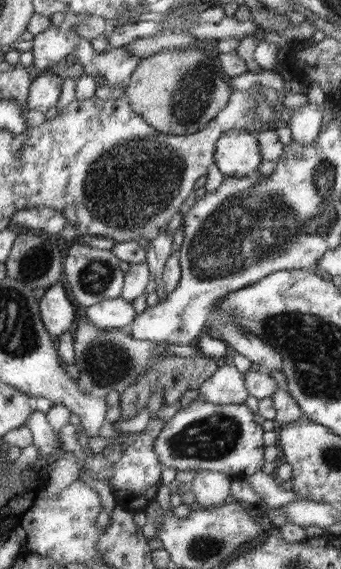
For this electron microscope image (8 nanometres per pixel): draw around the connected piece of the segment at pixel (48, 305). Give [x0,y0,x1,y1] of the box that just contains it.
[40,281,75,338]

